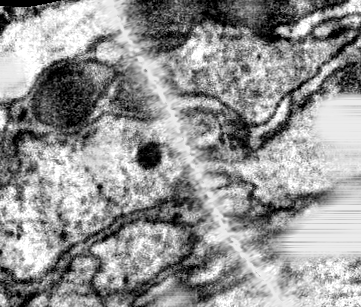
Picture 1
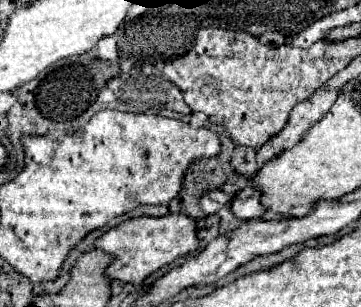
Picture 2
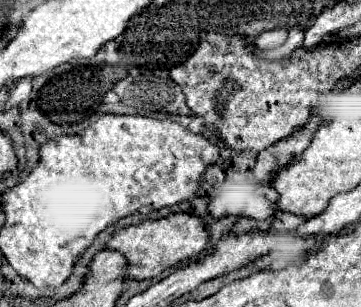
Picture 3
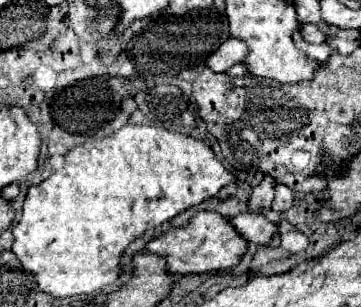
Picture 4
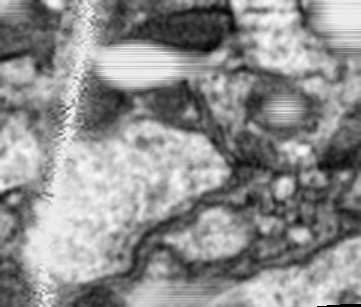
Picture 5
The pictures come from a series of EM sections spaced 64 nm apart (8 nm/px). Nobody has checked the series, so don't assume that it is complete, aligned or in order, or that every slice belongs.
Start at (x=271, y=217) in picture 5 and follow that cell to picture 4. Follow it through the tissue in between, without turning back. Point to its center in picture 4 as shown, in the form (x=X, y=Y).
(x=254, y=226)

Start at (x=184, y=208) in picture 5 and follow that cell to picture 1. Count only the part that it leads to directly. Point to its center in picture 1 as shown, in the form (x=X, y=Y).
(x=69, y=187)

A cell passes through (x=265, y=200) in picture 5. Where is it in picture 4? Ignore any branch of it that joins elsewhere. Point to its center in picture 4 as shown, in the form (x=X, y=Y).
(x=263, y=194)

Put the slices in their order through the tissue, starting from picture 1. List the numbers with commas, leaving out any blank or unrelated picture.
1, 2, 3, 4, 5

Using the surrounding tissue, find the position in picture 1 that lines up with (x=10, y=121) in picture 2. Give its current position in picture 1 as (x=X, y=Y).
(x=14, y=128)

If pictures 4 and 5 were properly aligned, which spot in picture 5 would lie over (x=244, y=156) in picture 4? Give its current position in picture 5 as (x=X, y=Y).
(x=246, y=147)

